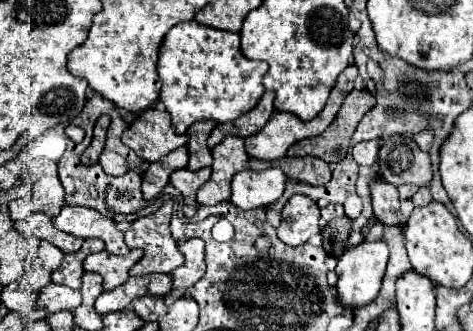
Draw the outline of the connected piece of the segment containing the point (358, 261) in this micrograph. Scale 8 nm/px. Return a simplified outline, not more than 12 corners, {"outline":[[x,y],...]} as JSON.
{"outline":[[361,242],[337,258],[343,308],[377,294],[389,260],[385,242]]}

